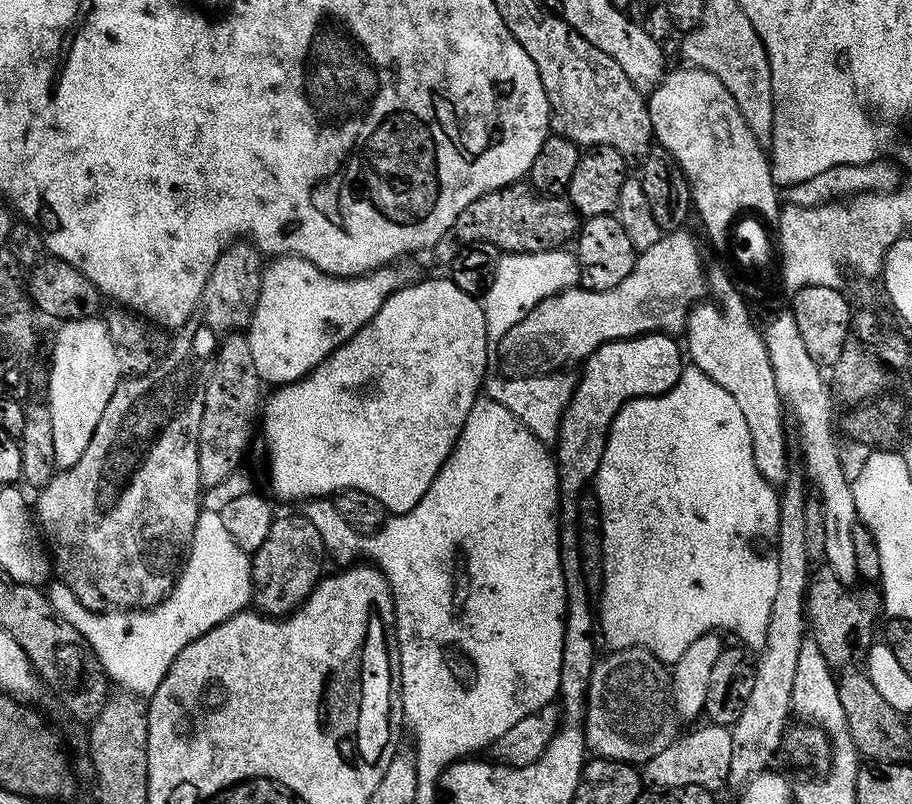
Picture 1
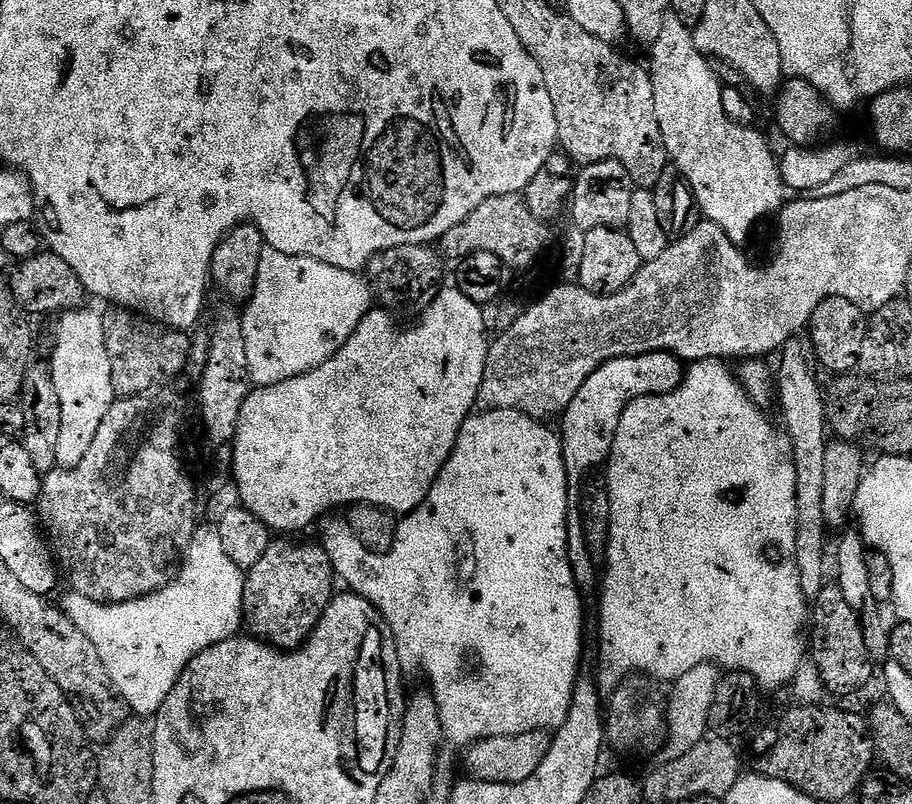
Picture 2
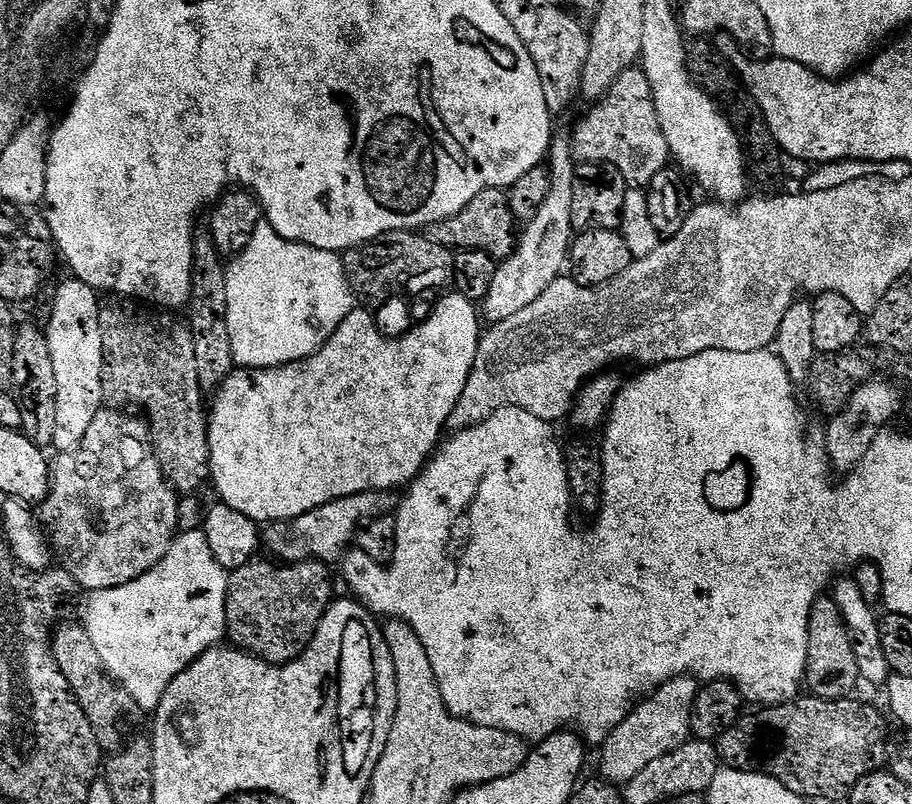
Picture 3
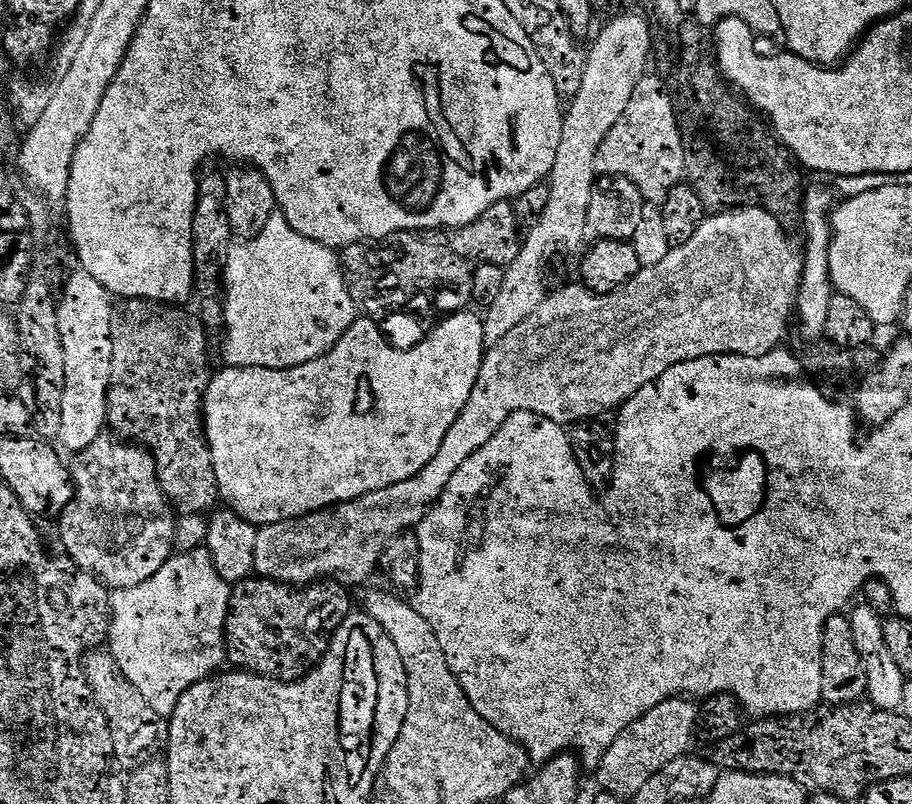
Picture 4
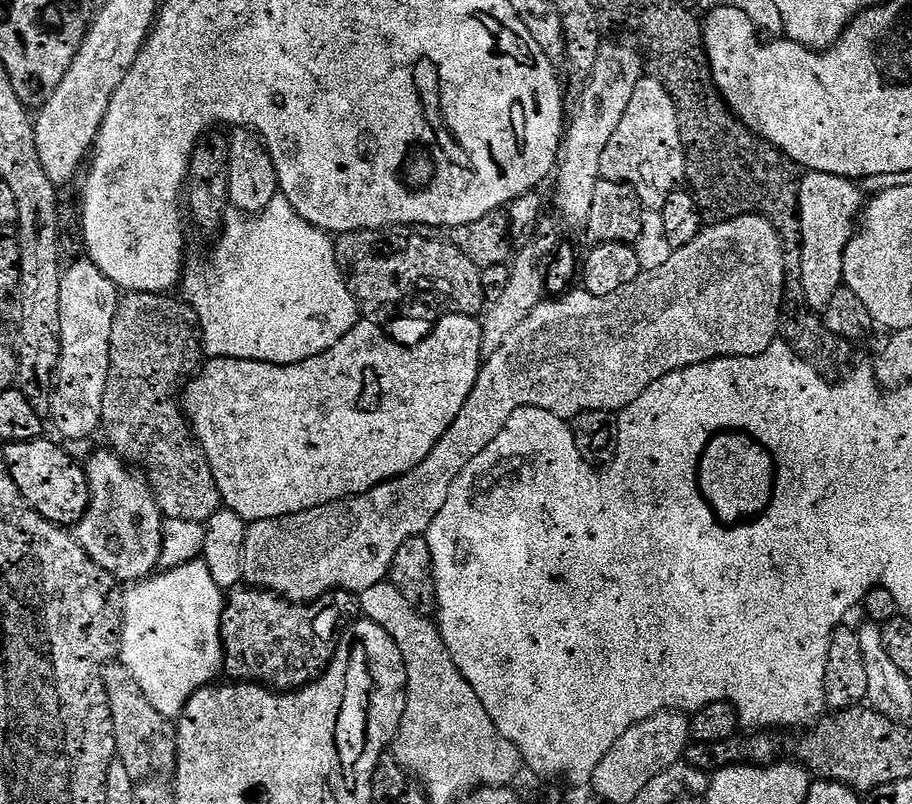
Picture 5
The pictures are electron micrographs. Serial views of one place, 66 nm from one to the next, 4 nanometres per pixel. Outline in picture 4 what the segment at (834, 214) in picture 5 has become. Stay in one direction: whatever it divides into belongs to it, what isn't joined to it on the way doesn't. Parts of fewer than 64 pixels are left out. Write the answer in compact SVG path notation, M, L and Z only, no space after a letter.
M812 188L802 196L802 232L806 237L806 247L803 249L803 268L800 276L800 287L794 297L796 312L800 315L799 333L811 336L824 336L826 313L830 310L830 302L834 295L832 276L829 274L828 246L832 240L830 213L834 208L834 199L824 188Z

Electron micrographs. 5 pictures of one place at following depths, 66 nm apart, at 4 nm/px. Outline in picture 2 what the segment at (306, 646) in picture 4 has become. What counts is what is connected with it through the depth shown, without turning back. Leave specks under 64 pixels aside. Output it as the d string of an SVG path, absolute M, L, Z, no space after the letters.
M269 543L266 554L246 572L243 627L255 639L273 648L299 649L332 601L332 580L332 559L323 547L292 549Z

